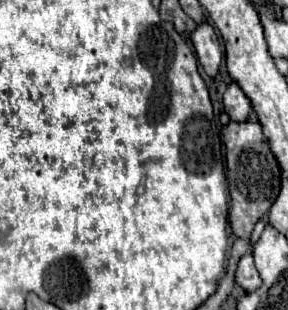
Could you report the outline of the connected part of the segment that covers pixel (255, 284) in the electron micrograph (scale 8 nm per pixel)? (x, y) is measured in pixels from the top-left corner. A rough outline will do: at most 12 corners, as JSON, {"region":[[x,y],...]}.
{"region":[[252,254],[238,262],[236,282],[256,292],[262,280]]}

